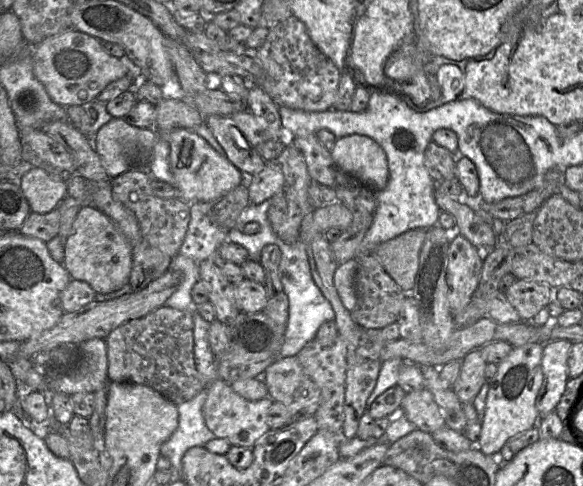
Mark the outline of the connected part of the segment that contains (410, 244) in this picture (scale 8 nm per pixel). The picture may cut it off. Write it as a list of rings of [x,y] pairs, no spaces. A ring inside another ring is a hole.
[[[425,228],[409,230],[379,244],[373,251],[387,273],[406,294],[411,292],[415,284],[426,233]]]

